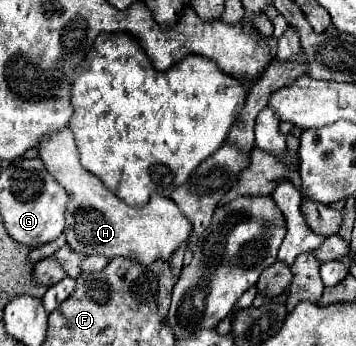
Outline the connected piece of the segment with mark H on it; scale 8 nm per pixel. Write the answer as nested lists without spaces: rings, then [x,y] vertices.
[[[69,128],[57,130],[57,134],[43,138],[37,150],[39,160],[67,192],[65,236],[71,250],[79,254],[101,254],[107,260],[123,256],[149,264],[157,258],[167,260],[177,250],[177,246],[189,238],[193,226],[173,200],[161,194],[153,194],[153,198],[149,198],[149,206],[129,206],[113,192],[105,190],[105,184],[81,166],[79,152],[73,142],[73,132]]]

